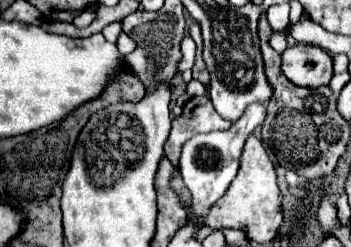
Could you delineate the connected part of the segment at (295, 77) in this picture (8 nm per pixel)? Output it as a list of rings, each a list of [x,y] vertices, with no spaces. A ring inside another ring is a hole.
[[[296,44],[282,52],[282,72],[296,86],[318,88],[332,78],[332,58],[318,46]]]

